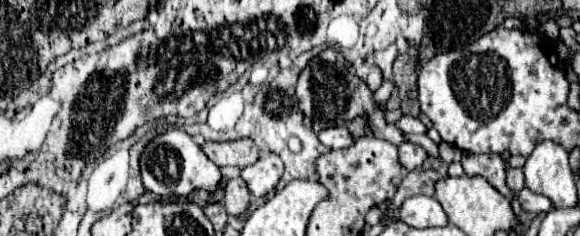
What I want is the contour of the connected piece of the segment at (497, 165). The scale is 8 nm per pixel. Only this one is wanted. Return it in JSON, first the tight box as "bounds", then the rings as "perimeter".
{"bounds":[462,154,514,198],"perimeter":[[[464,154],[462,166],[468,176],[486,178],[500,194],[514,198],[506,186],[506,160],[500,154]]]}

